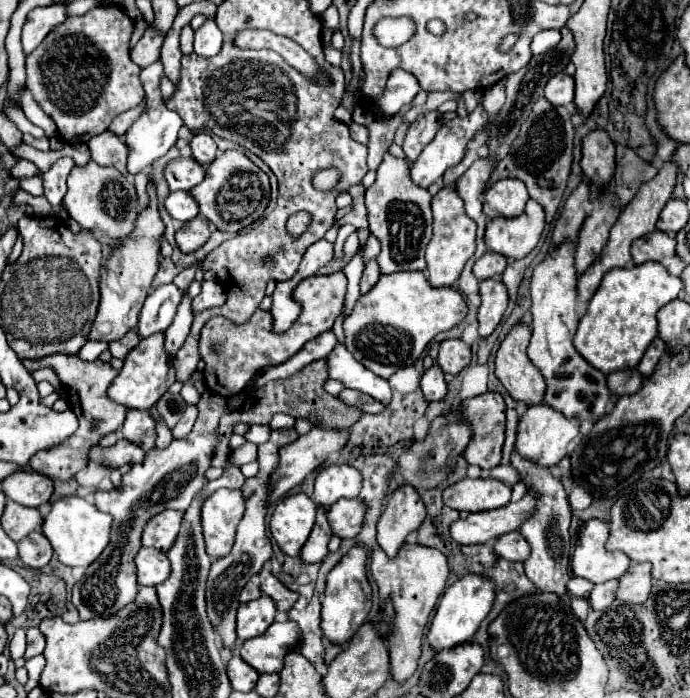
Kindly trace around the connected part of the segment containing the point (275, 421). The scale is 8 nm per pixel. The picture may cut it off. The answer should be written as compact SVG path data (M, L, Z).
M280 413L280 415L274 415L274 417L272 417L270 427L272 427L272 429L292 429L294 423L296 423L294 417L290 417L290 415L282 415L282 413Z

